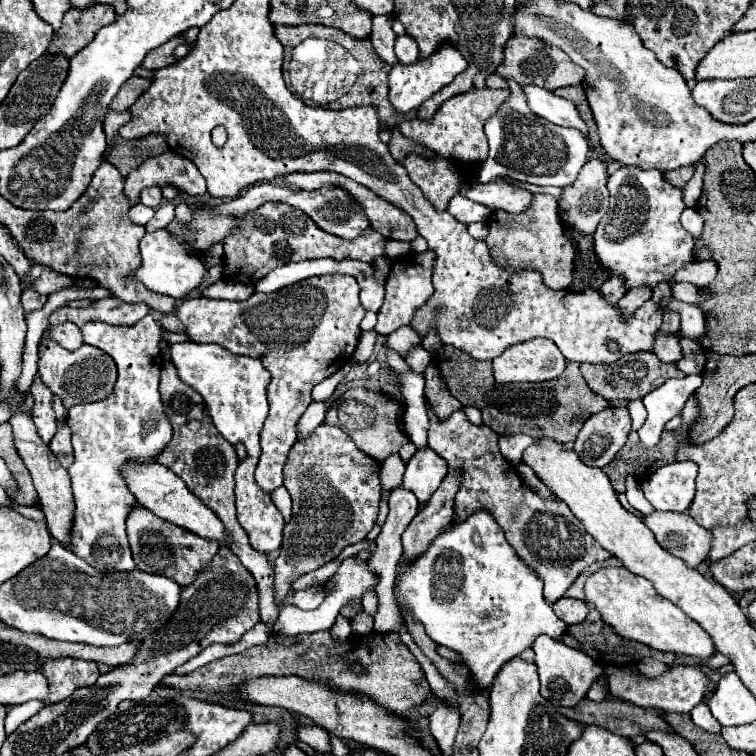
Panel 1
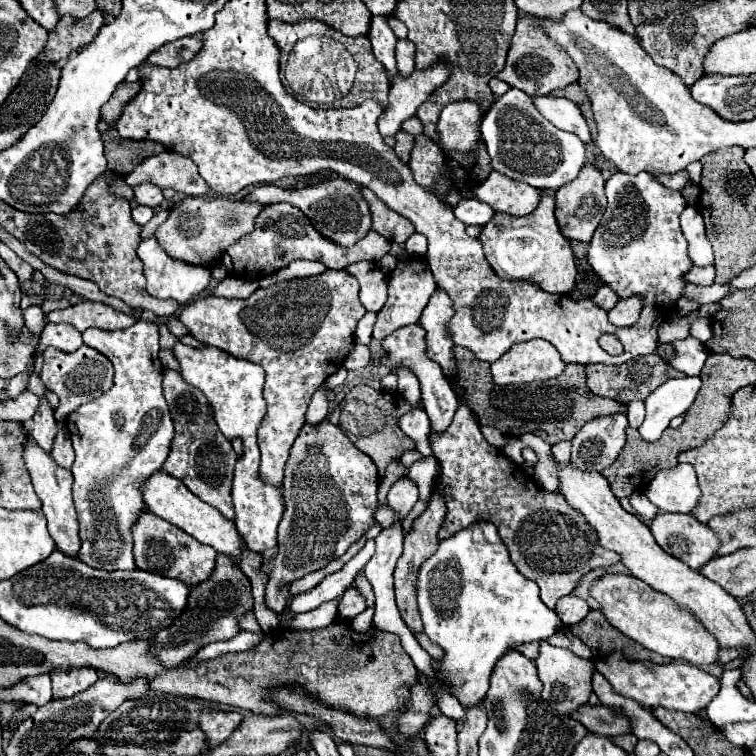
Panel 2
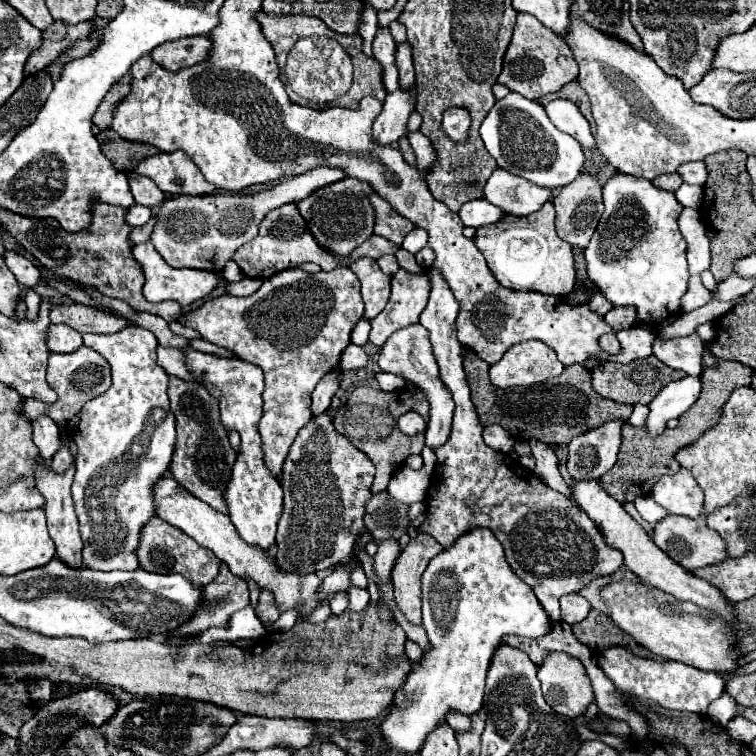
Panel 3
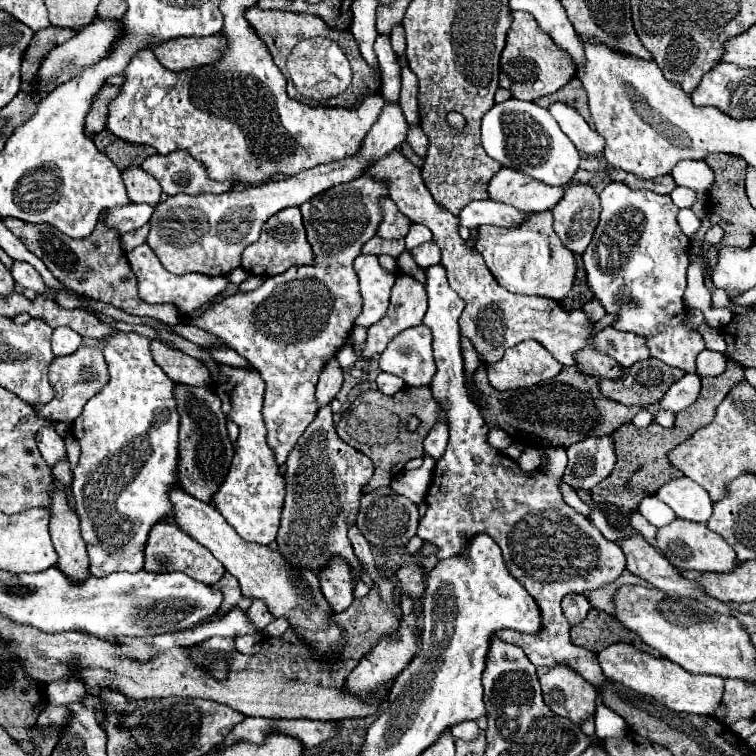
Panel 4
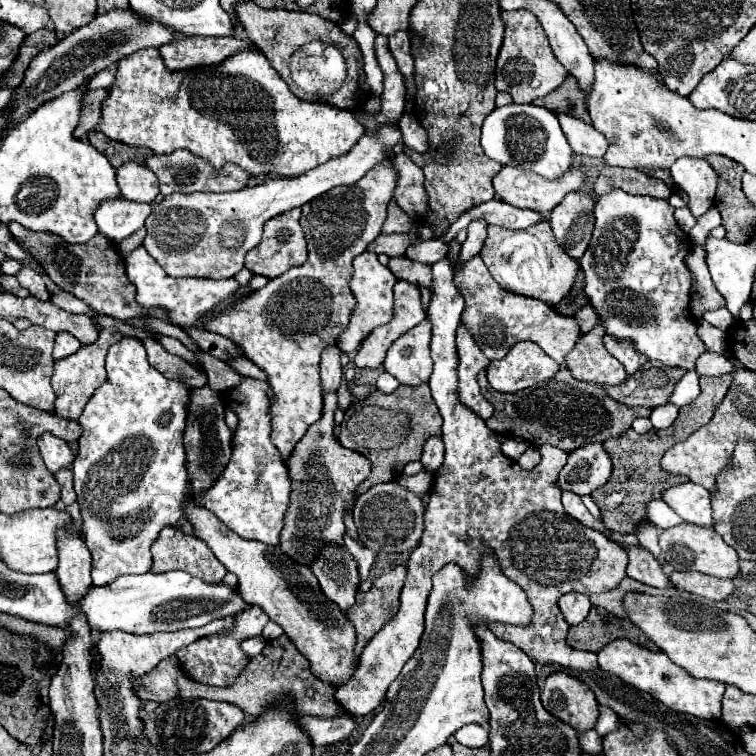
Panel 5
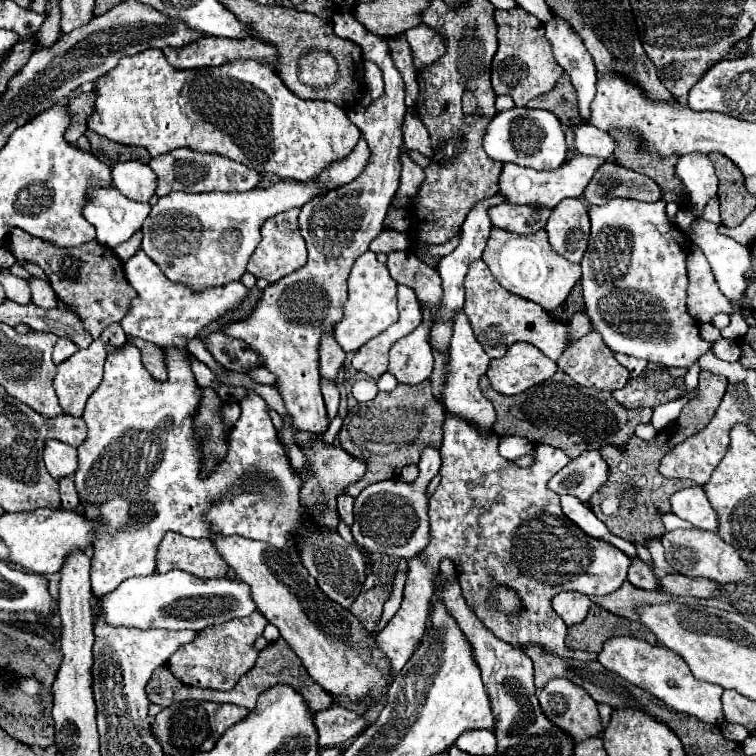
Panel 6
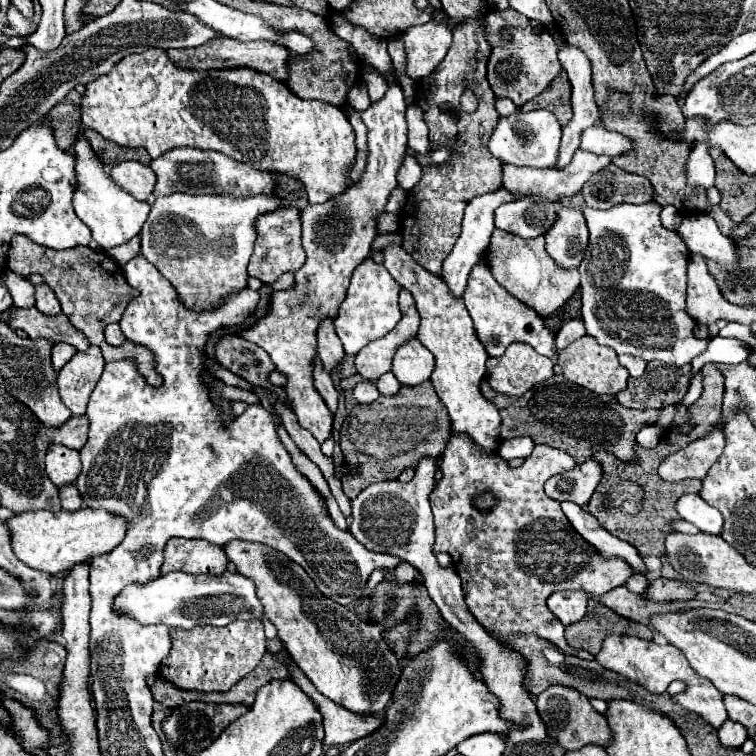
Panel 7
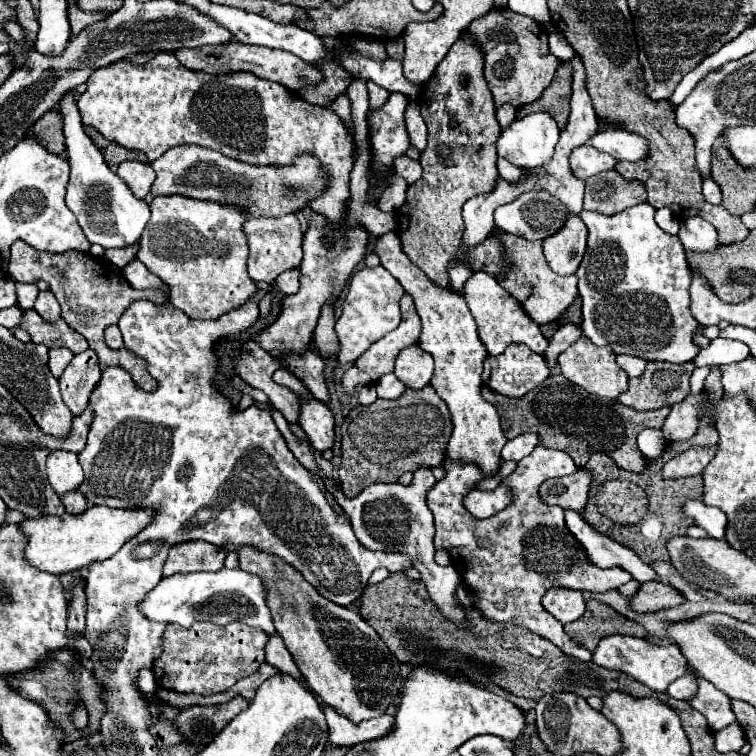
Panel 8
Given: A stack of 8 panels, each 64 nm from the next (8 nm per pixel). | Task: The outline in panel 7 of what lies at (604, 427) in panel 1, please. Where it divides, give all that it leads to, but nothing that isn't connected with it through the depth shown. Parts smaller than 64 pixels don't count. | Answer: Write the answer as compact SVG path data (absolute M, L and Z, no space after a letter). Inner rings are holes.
M588 460L584 464L578 464L574 470L552 476L546 482L544 492L548 494L548 498L558 500L558 502L568 500L578 506L586 506L600 478L602 478L602 470L598 462Z

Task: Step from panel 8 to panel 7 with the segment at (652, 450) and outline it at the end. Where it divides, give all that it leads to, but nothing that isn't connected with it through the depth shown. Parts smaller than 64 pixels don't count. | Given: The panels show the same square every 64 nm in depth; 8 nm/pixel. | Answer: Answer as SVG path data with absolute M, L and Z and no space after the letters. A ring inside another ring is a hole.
M644 426L644 428L638 432L638 436L636 436L638 444L640 444L642 448L648 448L648 450L656 448L658 442L660 442L660 438L662 438L662 430L660 430L658 426Z

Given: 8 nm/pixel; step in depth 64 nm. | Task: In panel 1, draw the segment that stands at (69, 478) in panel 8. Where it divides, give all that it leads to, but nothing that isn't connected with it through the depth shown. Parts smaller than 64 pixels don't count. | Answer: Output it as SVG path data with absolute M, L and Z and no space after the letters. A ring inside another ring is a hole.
M38 376L34 378L30 392L36 400L34 410L32 410L32 420L36 424L36 432L44 444L50 444L52 436L56 434L56 416L52 410L52 392L44 386L44 382L40 382Z

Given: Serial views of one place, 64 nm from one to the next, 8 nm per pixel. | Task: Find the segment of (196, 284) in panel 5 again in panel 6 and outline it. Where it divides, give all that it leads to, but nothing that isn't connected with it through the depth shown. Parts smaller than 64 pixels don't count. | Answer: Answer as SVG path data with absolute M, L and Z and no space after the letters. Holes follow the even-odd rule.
M138 250L130 260L124 262L124 274L130 286L138 292L138 296L130 302L130 310L120 324L128 336L148 340L164 352L164 362L168 370L166 382L172 382L174 388L164 388L164 382L156 382L148 372L144 372L140 350L136 350L136 346L124 346L116 354L108 356L104 366L104 378L94 394L88 398L88 406L82 416L88 424L88 438L82 446L78 446L78 470L74 474L74 482L80 494L84 514L88 514L88 518L102 516L106 526L106 530L100 530L100 534L96 534L98 540L92 554L90 580L94 598L100 602L106 594L114 592L126 578L154 574L158 544L162 542L166 532L178 532L188 538L238 534L242 538L268 542L278 550L286 548L288 540L296 540L300 562L310 572L310 576L316 578L320 590L342 608L350 608L362 592L366 572L374 566L374 560L360 546L346 544L336 530L308 526L310 520L304 522L306 510L300 506L302 480L298 472L290 466L284 446L278 442L276 428L270 420L269 406L258 394L250 392L248 398L240 400L241 416L228 434L228 452L224 460L208 476L200 474L204 454L200 454L202 440L196 436L194 416L200 406L202 388L196 384L194 372L190 368L186 344L188 340L198 338L210 322L216 322L226 312L236 310L246 300L248 288L240 282L230 282L228 286L220 286L220 290L204 290L204 294L192 294L188 288L170 282L142 250Z

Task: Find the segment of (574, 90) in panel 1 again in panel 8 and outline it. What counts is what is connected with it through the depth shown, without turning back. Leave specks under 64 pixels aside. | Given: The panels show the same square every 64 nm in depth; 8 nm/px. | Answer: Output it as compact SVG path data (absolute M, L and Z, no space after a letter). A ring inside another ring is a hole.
M560 64L552 78L552 84L542 92L542 96L536 102L520 108L518 118L524 118L524 114L542 110L542 112L548 112L564 130L570 114L570 94L572 94L572 68L568 68L568 64Z

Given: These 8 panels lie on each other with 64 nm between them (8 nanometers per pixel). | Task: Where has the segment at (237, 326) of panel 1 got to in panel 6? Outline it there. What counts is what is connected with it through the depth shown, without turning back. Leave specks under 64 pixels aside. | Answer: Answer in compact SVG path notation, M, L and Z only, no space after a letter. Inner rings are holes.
M336 10L336 14L332 16L332 26L334 26L334 34L346 40L356 42L362 48L362 56L366 60L372 60L384 74L384 84L386 90L384 94L374 100L368 108L362 106L350 106L346 110L348 118L362 130L364 140L368 142L370 148L370 160L368 166L364 168L364 172L352 180L346 186L340 186L336 190L326 192L324 196L312 198L312 202L304 204L300 210L300 234L306 242L308 248L308 262L296 270L294 274L284 276L280 282L270 284L264 294L262 300L258 302L258 308L254 310L254 314L244 320L244 322L234 322L230 326L224 328L226 334L230 334L232 338L240 338L244 342L248 342L252 348L260 350L260 356L264 358L264 366L278 376L278 392L282 394L282 400L286 404L286 410L292 418L292 424L283 420L284 426L278 431L279 442L289 448L290 444L295 444L294 434L297 431L314 432L314 434L324 434L328 430L328 416L326 416L326 406L320 394L320 372L318 372L318 346L320 346L320 338L322 332L326 330L334 330L336 322L342 318L342 306L348 300L348 274L352 270L352 264L356 262L358 256L362 256L370 242L384 230L384 218L388 212L388 206L392 204L392 196L398 190L398 178L400 178L400 146L402 146L402 122L404 122L404 114L406 114L406 104L404 104L404 82L402 76L398 74L392 58L390 58L390 50L388 50L388 42L382 36L370 34L366 28L360 26L360 22L350 14L350 12L340 12Z

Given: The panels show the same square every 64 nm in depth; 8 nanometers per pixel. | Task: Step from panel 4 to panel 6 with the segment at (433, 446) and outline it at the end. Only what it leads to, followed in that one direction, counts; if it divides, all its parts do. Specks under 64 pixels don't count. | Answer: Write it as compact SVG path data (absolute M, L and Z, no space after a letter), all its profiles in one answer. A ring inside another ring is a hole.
M432 446L424 448L418 462L418 478L412 484L394 486L394 480L384 480L366 486L354 500L354 524L352 536L358 546L370 554L386 554L396 558L416 558L424 552L430 542L430 520L428 520L428 484L440 470L440 452Z

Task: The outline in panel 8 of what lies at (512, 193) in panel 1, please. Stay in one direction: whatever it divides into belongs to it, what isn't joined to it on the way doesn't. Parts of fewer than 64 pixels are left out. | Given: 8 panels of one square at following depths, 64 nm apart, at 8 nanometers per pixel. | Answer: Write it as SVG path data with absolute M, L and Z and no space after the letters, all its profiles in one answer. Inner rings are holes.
M582 144L570 154L570 168L576 178L590 178L598 172L612 170L618 164L618 160L607 153L596 152L596 148ZM498 158L498 174L504 178L504 180L508 180L508 182L518 182L518 180L522 180L522 170L518 168L518 166L514 166L514 164L510 164L506 158Z

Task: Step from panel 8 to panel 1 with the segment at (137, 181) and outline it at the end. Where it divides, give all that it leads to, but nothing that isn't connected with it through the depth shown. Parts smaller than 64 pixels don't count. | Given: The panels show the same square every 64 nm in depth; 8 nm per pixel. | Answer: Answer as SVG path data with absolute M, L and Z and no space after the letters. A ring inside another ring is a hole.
M148 186L140 192L140 202L150 208L158 208L162 204L162 190L158 186Z

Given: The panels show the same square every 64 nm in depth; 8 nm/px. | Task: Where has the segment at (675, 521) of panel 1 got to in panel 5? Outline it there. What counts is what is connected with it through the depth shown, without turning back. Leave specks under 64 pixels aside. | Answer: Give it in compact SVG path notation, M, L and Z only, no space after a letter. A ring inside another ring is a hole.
M680 524L674 528L668 528L660 534L660 546L664 552L666 562L678 570L678 572L702 572L716 578L736 578L740 574L738 554L732 546L728 546L720 534L712 528L702 528L696 524Z

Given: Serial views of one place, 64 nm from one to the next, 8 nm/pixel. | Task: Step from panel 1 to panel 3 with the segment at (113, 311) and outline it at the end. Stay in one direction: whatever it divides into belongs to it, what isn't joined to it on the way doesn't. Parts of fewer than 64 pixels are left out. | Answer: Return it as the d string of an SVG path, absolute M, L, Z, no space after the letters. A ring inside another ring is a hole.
M56 304L50 308L50 322L52 324L68 324L76 332L86 334L114 334L120 328L126 328L128 322L124 318L108 316L92 306L82 306L82 304Z

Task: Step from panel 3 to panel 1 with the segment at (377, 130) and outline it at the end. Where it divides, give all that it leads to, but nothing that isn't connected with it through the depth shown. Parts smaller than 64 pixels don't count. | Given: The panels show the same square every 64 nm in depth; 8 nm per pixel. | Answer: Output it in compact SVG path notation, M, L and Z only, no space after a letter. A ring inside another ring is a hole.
M452 44L440 46L440 50L436 50L436 54L432 54L432 58L418 60L418 62L414 62L410 66L396 64L392 68L392 72L390 72L390 104L394 106L394 110L398 114L406 114L410 110L416 110L434 92L438 92L448 82L452 82L452 78L456 74L460 74L462 70L466 70L466 62L462 60L462 56L458 54L458 50Z

